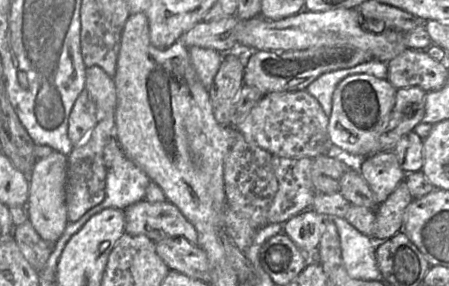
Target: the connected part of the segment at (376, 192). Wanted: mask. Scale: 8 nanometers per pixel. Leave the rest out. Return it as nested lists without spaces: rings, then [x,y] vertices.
[[[393,151],[375,152],[356,163],[377,205],[383,203],[406,176]]]

